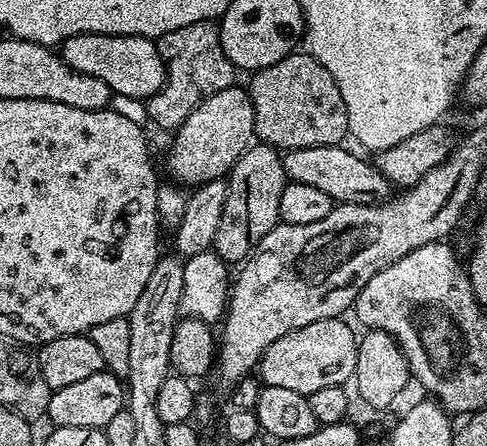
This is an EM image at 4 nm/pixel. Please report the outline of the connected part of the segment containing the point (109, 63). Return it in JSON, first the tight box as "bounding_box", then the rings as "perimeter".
{"bounding_box":[60,33,166,99],"perimeter":[[[80,33],[64,40],[60,54],[69,67],[76,69],[76,73],[97,77],[110,87],[115,96],[123,95],[126,99],[151,99],[166,80],[166,63],[158,51],[157,42],[144,37]]]}

